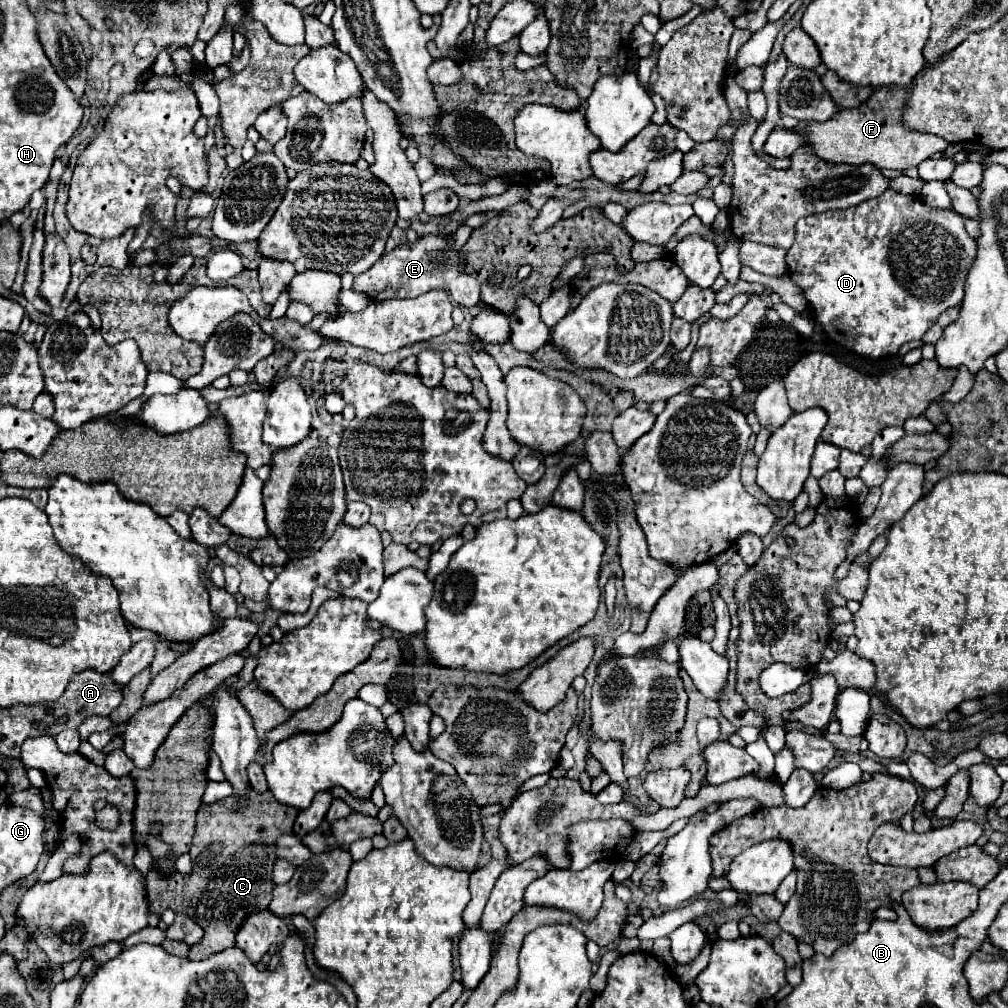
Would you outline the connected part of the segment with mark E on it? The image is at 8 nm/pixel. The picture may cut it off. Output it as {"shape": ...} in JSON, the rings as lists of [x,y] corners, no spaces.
{"shape":[[[425,234],[417,238],[415,246],[401,244],[391,252],[385,252],[377,264],[373,264],[361,276],[355,276],[351,290],[363,292],[371,300],[391,300],[391,298],[417,298],[425,292],[441,288],[451,294],[459,306],[475,306],[481,300],[479,282],[475,276],[465,272],[465,256],[455,250],[455,240],[447,234]]]}

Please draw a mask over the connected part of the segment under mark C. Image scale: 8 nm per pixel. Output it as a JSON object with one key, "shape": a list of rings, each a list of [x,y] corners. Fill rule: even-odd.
{"shape":[[[269,790],[249,792],[245,798],[227,798],[199,812],[199,828],[189,850],[193,860],[191,874],[163,876],[157,866],[149,868],[147,892],[149,908],[161,918],[165,910],[185,914],[203,928],[201,944],[193,944],[189,960],[205,960],[229,946],[235,946],[235,934],[247,914],[265,910],[271,902],[275,844],[281,836],[293,834],[293,824],[299,810],[281,804]],[[243,802],[243,806],[239,806]]]}

